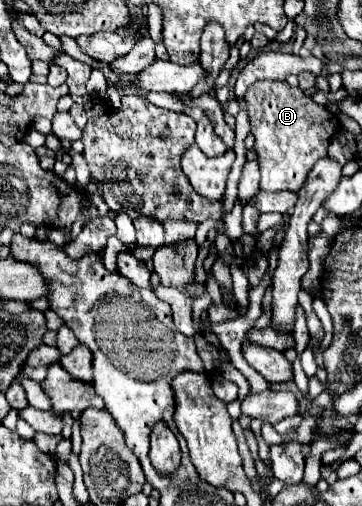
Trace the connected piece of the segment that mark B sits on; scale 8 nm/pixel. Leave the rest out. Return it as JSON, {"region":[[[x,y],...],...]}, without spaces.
{"region":[[[261,80],[251,84],[243,100],[247,102],[251,132],[255,136],[261,190],[299,192],[315,162],[327,156],[327,146],[339,130],[339,120],[325,106],[305,96],[301,88],[289,86],[283,80]]]}

